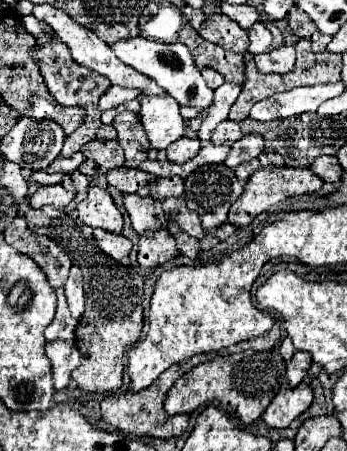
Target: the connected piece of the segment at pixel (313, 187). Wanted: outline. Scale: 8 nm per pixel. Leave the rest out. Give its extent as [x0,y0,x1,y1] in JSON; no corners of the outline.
[228,166,322,226]

